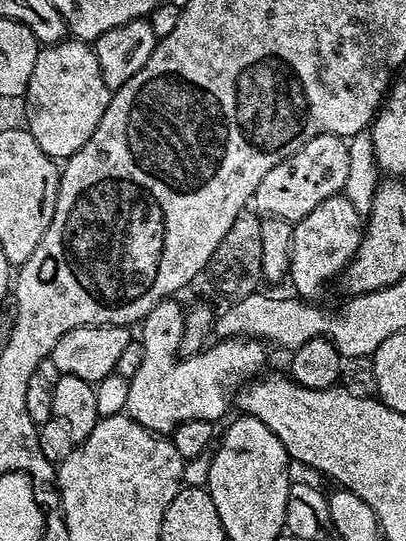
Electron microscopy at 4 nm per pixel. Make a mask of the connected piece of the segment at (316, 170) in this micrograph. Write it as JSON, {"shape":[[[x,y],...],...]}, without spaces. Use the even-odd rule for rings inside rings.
{"shape":[[[316,135],[316,139],[308,139],[308,143],[304,143],[304,147],[300,147],[300,151],[288,155],[288,159],[284,159],[280,163],[276,163],[276,167],[272,167],[272,171],[268,171],[268,175],[264,175],[264,179],[260,179],[260,187],[256,187],[254,192],[253,212],[263,218],[279,217],[293,223],[304,219],[304,215],[308,215],[308,211],[318,207],[324,199],[339,196],[342,185],[348,179],[346,146],[347,142],[336,135]]]}

